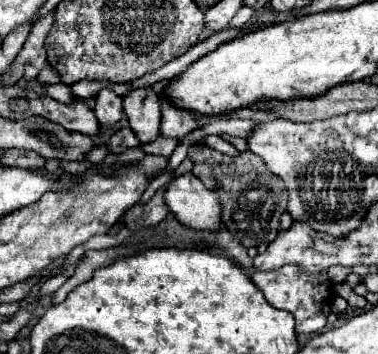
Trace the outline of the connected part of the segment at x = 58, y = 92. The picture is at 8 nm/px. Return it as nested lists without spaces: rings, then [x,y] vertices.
[[[41,84],[41,88],[43,88],[43,94],[47,94],[47,96],[51,96],[53,100],[57,100],[57,102],[69,102],[69,100],[73,100],[73,96],[71,96],[71,92],[69,92],[69,86],[65,86],[65,84]]]

